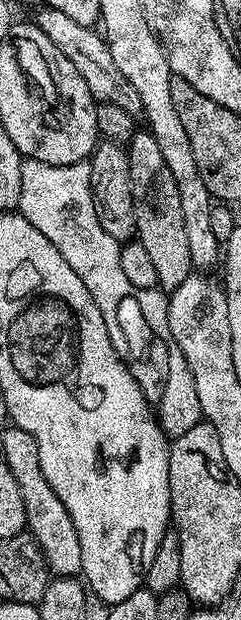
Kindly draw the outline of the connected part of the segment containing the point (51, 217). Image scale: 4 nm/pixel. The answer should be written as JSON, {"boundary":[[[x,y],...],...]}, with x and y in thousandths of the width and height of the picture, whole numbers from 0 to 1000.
{"boundary":[[[95,255],[71,339],[120,360],[149,363],[149,369],[166,369],[166,376],[183,376],[183,382],[232,395],[232,402],[249,402],[249,415],[266,415],[266,421],[299,427],[299,440],[349,453],[423,510],[448,518],[473,518],[485,498],[448,492],[448,402],[481,402],[498,392],[432,376],[415,356],[398,356],[369,261],[199,266]]]}

